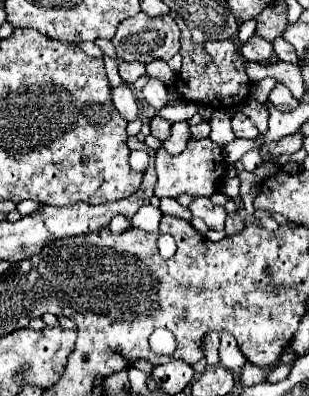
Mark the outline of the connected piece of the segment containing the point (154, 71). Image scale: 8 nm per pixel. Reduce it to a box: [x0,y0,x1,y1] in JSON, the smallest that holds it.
[147,59,175,85]

